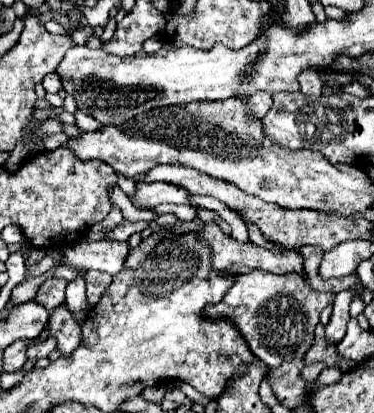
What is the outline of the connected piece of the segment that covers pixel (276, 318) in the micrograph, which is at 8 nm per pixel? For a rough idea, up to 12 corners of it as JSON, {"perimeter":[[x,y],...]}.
{"perimeter":[[296,273],[232,275],[230,319],[270,369],[310,349],[334,299]]}

